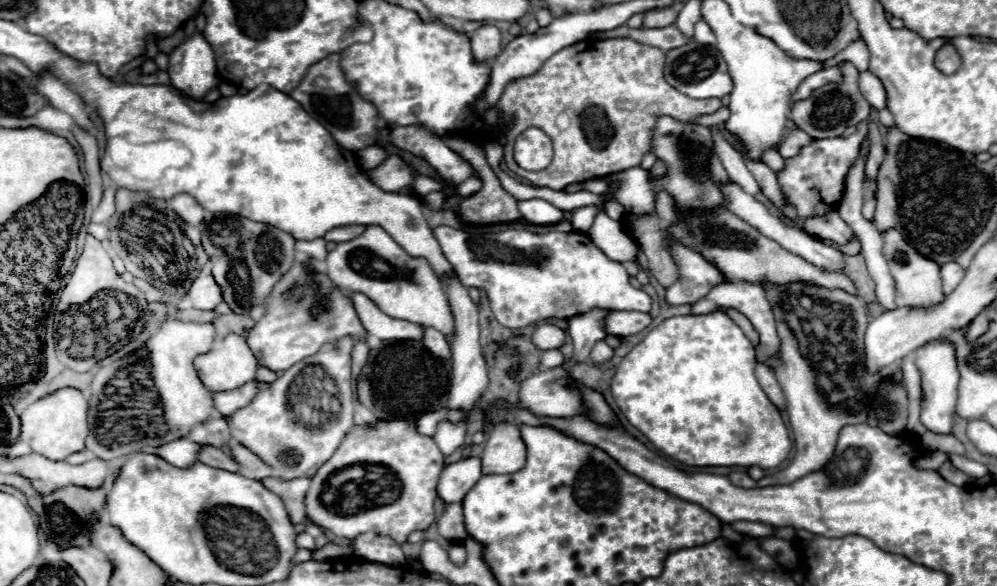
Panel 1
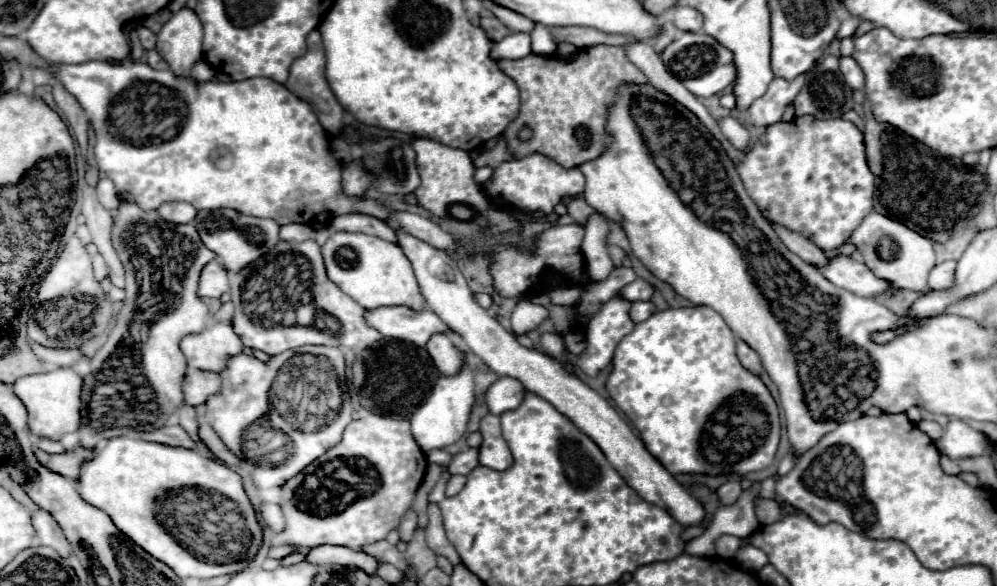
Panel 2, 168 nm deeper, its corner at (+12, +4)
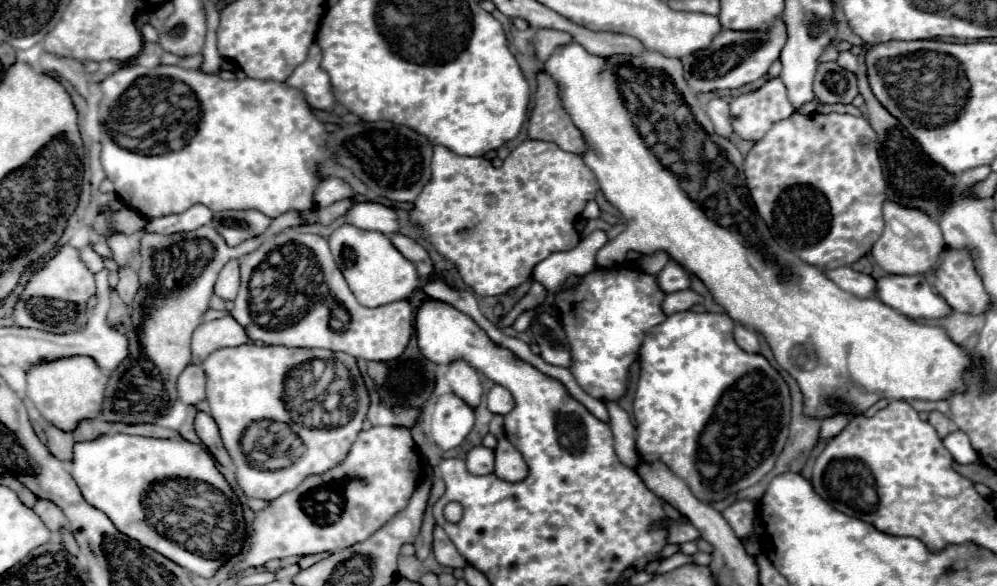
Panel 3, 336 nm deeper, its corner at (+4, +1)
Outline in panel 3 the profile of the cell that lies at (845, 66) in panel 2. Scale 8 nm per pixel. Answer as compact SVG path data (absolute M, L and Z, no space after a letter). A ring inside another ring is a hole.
M840 52L836 62L838 62L838 64L840 64L844 70L850 70L850 72L854 72L854 74L858 74L858 72L860 72L858 60L856 60L856 56L854 56L852 52Z

